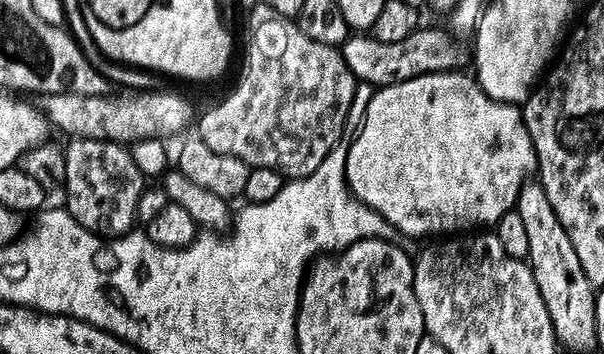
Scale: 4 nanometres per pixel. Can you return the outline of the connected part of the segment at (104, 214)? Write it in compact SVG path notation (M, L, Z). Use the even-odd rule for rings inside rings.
M97 139L68 140L65 145L65 183L62 192L67 193L65 207L90 233L104 239L123 237L132 232L137 225L137 203L145 188L143 172L133 163L133 155L126 145L118 145L115 141L98 141Z

